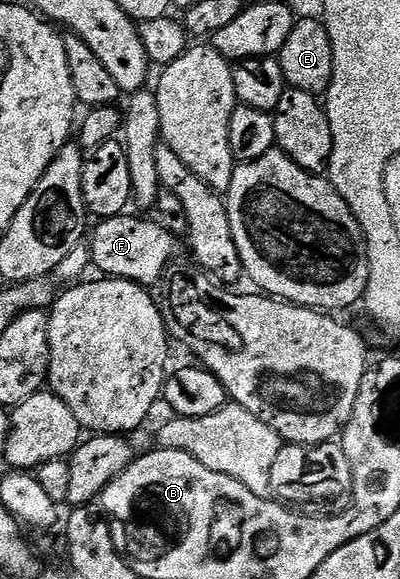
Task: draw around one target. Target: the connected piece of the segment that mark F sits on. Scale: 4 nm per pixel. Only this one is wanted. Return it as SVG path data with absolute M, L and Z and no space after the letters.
M124 213L102 220L98 224L99 228L96 231L94 228L90 232L89 254L94 270L103 271L99 273L104 276L112 279L127 279L130 283L151 289L154 288L154 283L164 282L172 266L170 263L179 255L181 239L180 236L169 233L154 218L138 219L131 214Z

